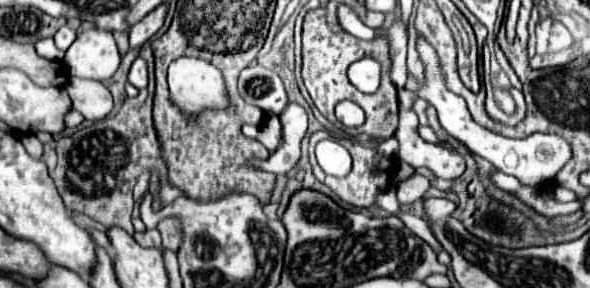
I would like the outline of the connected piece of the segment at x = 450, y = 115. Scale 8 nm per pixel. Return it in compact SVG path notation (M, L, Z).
M420 34L416 36L416 50L418 50L418 56L420 56L420 60L424 64L426 82L418 88L418 92L413 92L412 95L405 95L405 90L398 90L400 109L411 108L417 97L428 100L436 108L438 120L440 120L442 128L450 136L454 136L456 140L460 140L470 152L486 158L500 172L510 174L510 176L518 178L522 184L532 186L532 188L546 186L556 176L556 172L572 158L570 144L562 136L556 136L556 134L532 134L532 136L528 136L524 140L510 140L510 138L504 138L500 134L494 134L494 132L478 126L472 120L472 116L470 116L470 112L466 108L464 98L458 96L458 94L454 94L454 92L450 92L448 86L444 84L444 74L440 72L440 60L436 56L436 50Z

